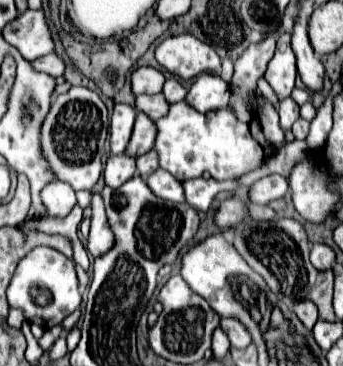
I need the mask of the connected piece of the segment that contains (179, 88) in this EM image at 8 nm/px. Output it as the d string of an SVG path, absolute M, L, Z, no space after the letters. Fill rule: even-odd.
M170 78L170 80L166 80L166 84L164 84L164 88L162 88L162 94L164 94L166 102L174 104L174 102L184 100L184 96L186 96L186 88L182 86L182 82L180 82L180 80Z

